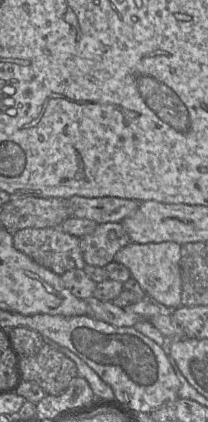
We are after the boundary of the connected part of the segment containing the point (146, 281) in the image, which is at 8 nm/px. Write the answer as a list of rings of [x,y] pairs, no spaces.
[[[173,241],[159,243],[129,243],[114,256],[114,261],[125,265],[143,290],[163,305],[177,309],[182,306],[180,271],[181,245]]]

